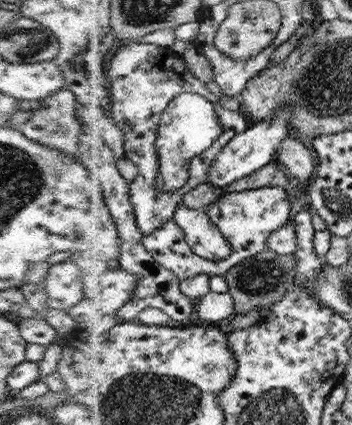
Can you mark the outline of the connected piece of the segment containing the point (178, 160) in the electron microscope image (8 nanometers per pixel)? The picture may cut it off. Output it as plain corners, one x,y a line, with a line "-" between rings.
184,93
178,96
163,117
160,138
158,138
159,157
162,167
158,174
158,189
166,193
182,189
190,181
190,167
194,159
209,151
216,140
226,133
216,106
202,94

